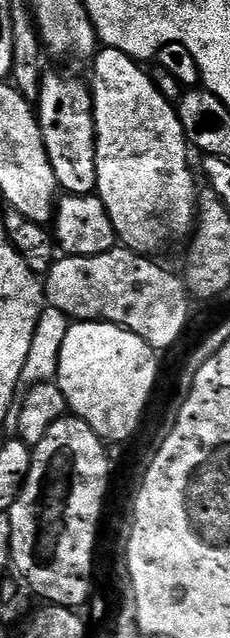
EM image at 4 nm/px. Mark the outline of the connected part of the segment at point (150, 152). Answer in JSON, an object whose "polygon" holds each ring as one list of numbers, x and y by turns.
{"polygon":[[102,47,100,51,92,57,93,80,91,79,91,91,93,93,93,125,97,135,97,149,95,150,95,174,97,175,96,195,107,206,107,214,111,218,111,226,115,226,117,239,124,247,132,248,134,252,142,254,157,254,160,248,165,248,168,244,177,244,188,241,194,235,197,222,197,210,199,207,199,187,193,181,193,172,189,169,189,152,191,145,185,138,185,131,179,122,174,101,168,100,157,88,156,79,152,75,148,76,144,72,142,65,136,60,132,60,123,50]]}

